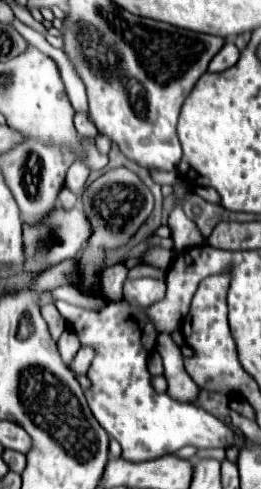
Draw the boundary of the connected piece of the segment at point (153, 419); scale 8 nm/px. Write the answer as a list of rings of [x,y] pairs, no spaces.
[[[159,278],[125,280],[125,296],[121,302],[105,302],[97,312],[71,306],[67,302],[55,302],[61,316],[75,330],[83,346],[93,346],[97,356],[87,372],[91,388],[85,390],[89,408],[99,424],[113,436],[123,448],[123,460],[145,462],[183,446],[195,448],[229,448],[245,446],[245,436],[235,434],[227,424],[209,414],[207,410],[171,400],[167,394],[157,394],[151,386],[151,374],[147,370],[147,358],[155,348],[157,330],[145,316],[145,308],[163,300],[165,282]]]

